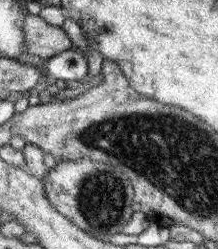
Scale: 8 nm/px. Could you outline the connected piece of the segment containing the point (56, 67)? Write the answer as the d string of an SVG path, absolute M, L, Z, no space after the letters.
M76 48L46 58L44 61L51 78L63 81L80 81L89 75L88 59Z

